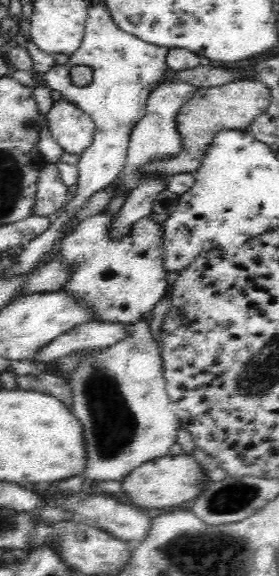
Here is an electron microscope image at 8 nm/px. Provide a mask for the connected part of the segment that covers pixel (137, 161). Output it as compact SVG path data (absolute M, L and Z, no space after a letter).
M167 81L161 83L149 93L146 102L146 114L133 126L129 137L124 169L113 184L119 188L117 194L128 194L131 190L137 188L137 184L145 182L145 180L158 178L168 182L170 176L165 173L141 173L137 168L141 168L141 166L145 166L145 164L149 164L153 160L159 160L159 158L175 158L183 150L183 141L181 141L181 137L177 133L176 118L181 106L189 102L191 95L197 89L187 82Z

